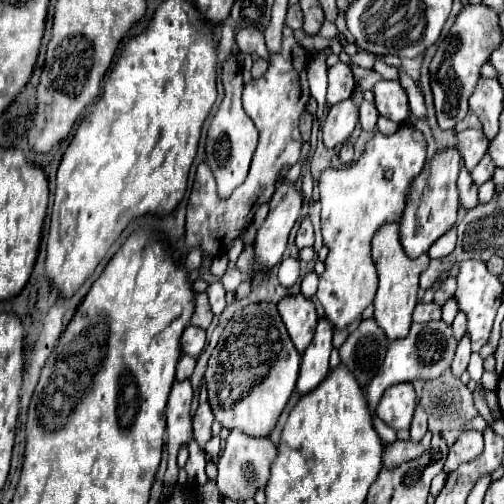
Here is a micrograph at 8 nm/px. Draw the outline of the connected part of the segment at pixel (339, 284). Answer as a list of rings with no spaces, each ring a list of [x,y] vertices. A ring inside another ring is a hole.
[[[404,121],[404,123],[400,123],[396,133],[384,135],[378,131],[372,139],[368,139],[364,153],[352,165],[342,167],[342,169],[324,169],[322,171],[320,183],[318,183],[320,203],[322,203],[322,221],[320,223],[322,223],[324,245],[328,247],[328,257],[326,257],[326,271],[322,273],[320,283],[318,283],[316,299],[322,303],[322,307],[328,315],[328,321],[332,321],[336,325],[336,329],[344,329],[350,321],[360,317],[362,311],[372,303],[376,287],[378,287],[378,275],[376,275],[374,261],[370,257],[370,241],[372,241],[374,233],[378,231],[378,227],[400,219],[400,215],[404,211],[410,181],[422,171],[424,163],[426,163],[426,139],[412,123]],[[386,169],[394,171],[390,181],[384,179]]]

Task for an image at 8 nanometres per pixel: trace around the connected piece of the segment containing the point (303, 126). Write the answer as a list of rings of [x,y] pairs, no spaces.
[[[304,111],[304,113],[302,113],[302,119],[300,119],[300,133],[302,133],[302,139],[304,139],[304,141],[310,141],[312,123],[314,123],[314,117],[312,117],[308,111]]]

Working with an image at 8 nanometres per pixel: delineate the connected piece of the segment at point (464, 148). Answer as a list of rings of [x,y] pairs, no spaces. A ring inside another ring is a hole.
[[[464,129],[458,133],[458,149],[466,169],[472,171],[472,167],[478,165],[478,161],[486,155],[488,139],[482,129]]]

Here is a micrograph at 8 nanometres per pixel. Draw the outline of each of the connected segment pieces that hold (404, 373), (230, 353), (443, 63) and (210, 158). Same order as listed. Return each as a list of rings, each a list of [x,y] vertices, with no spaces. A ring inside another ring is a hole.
[[[430,321],[430,323],[412,323],[408,337],[394,341],[388,347],[386,359],[380,367],[380,371],[366,383],[366,399],[368,407],[374,411],[382,393],[396,383],[404,381],[414,381],[414,379],[436,379],[444,369],[450,367],[454,351],[456,351],[456,339],[452,337],[452,327],[446,325],[444,321]]]
[[[262,301],[244,307],[224,327],[204,375],[214,419],[226,429],[268,437],[296,387],[298,371],[300,353],[290,341],[276,305]]]
[[[482,3],[464,5],[448,37],[444,37],[438,43],[438,51],[430,63],[430,87],[434,95],[436,119],[440,129],[454,129],[456,123],[466,117],[468,97],[474,91],[474,85],[480,77],[480,67],[490,59],[492,51],[500,47],[500,43],[502,43],[502,33],[498,27],[498,15]]]
[[[232,51],[232,55],[222,65],[222,85],[224,88],[224,99],[208,127],[206,137],[206,163],[210,165],[216,183],[218,183],[218,195],[222,199],[228,199],[232,191],[242,185],[242,181],[248,175],[248,167],[252,161],[252,155],[258,145],[258,129],[254,127],[252,119],[242,109],[242,92],[244,87],[243,69],[238,65],[238,51]]]

